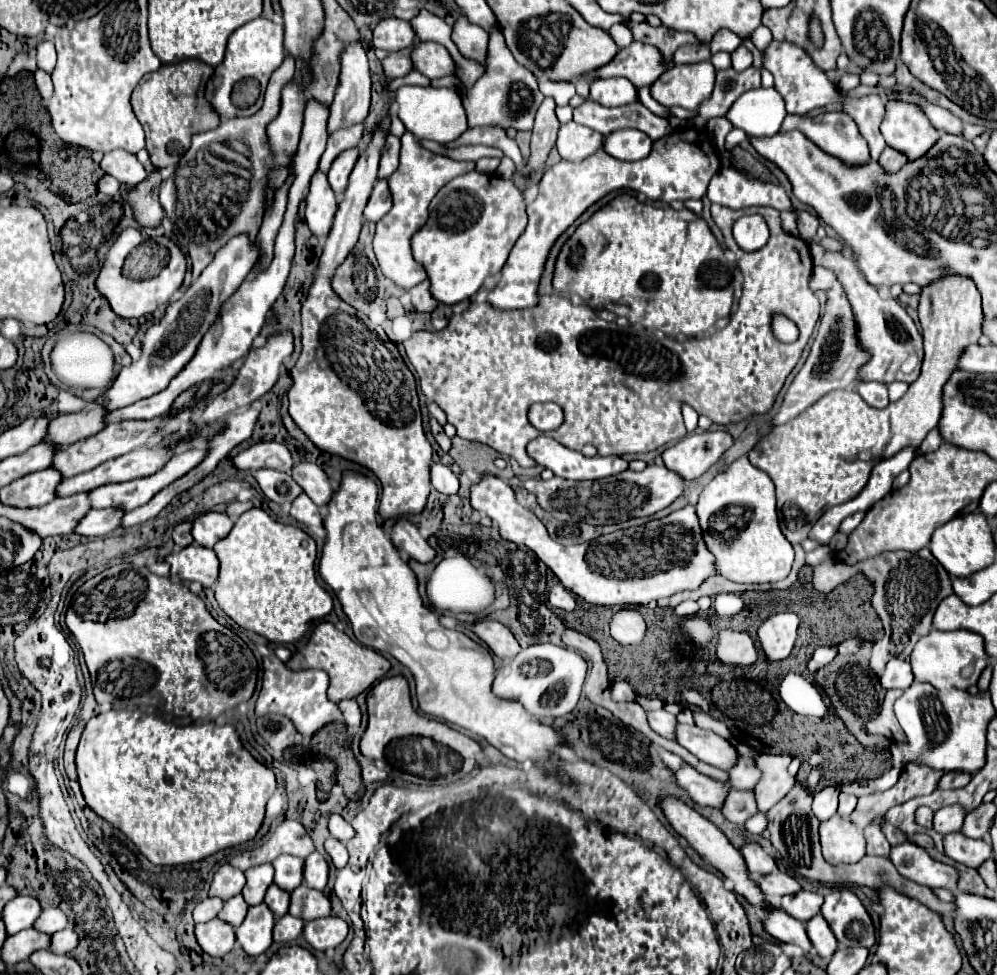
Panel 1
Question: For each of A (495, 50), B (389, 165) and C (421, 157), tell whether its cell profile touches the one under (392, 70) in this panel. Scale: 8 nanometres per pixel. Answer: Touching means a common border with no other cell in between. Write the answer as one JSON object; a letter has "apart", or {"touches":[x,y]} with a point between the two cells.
{"A":"apart","B":"apart","C":"apart"}

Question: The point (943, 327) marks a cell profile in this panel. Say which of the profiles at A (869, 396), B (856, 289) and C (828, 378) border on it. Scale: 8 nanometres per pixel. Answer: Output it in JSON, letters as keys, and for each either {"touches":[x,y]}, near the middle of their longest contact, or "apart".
{"A":{"touches":[866,402]},"B":{"touches":[923,345]},"C":{"touches":[813,403]}}

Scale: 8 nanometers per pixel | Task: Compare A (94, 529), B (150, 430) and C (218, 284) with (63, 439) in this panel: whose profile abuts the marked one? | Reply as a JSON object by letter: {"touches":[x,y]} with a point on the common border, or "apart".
{"A":"apart","B":{"touches":[84,438]},"C":{"touches":[104,404]}}

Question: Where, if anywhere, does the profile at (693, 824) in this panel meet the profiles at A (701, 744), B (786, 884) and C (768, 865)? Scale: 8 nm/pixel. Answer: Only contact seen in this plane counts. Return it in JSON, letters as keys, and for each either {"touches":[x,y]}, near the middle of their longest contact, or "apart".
{"A":"apart","B":{"touches":[759,888]},"C":{"touches":[744,861]}}

